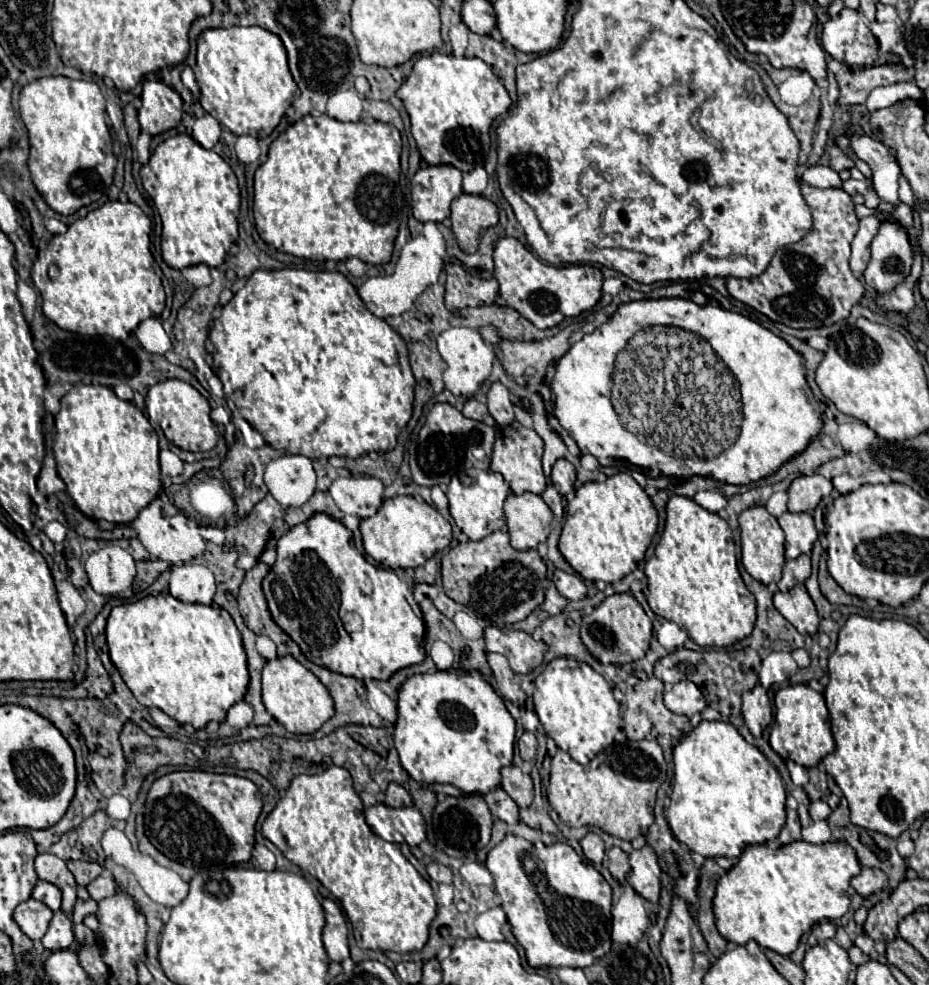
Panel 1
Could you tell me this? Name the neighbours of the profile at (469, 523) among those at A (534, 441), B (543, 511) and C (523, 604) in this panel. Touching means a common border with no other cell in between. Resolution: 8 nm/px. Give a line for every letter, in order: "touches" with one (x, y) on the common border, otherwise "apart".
A: touches (502, 477)
B: touches (503, 511)
C: touches (486, 536)

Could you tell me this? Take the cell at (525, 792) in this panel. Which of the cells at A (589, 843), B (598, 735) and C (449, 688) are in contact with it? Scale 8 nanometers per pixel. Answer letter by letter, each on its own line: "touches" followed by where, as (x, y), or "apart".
A: apart
B: apart
C: touches (501, 773)

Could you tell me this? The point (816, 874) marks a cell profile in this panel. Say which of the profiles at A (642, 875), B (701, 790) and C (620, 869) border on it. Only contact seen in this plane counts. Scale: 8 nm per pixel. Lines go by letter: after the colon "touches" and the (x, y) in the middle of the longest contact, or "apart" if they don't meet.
A: apart
B: touches (750, 844)
C: apart

